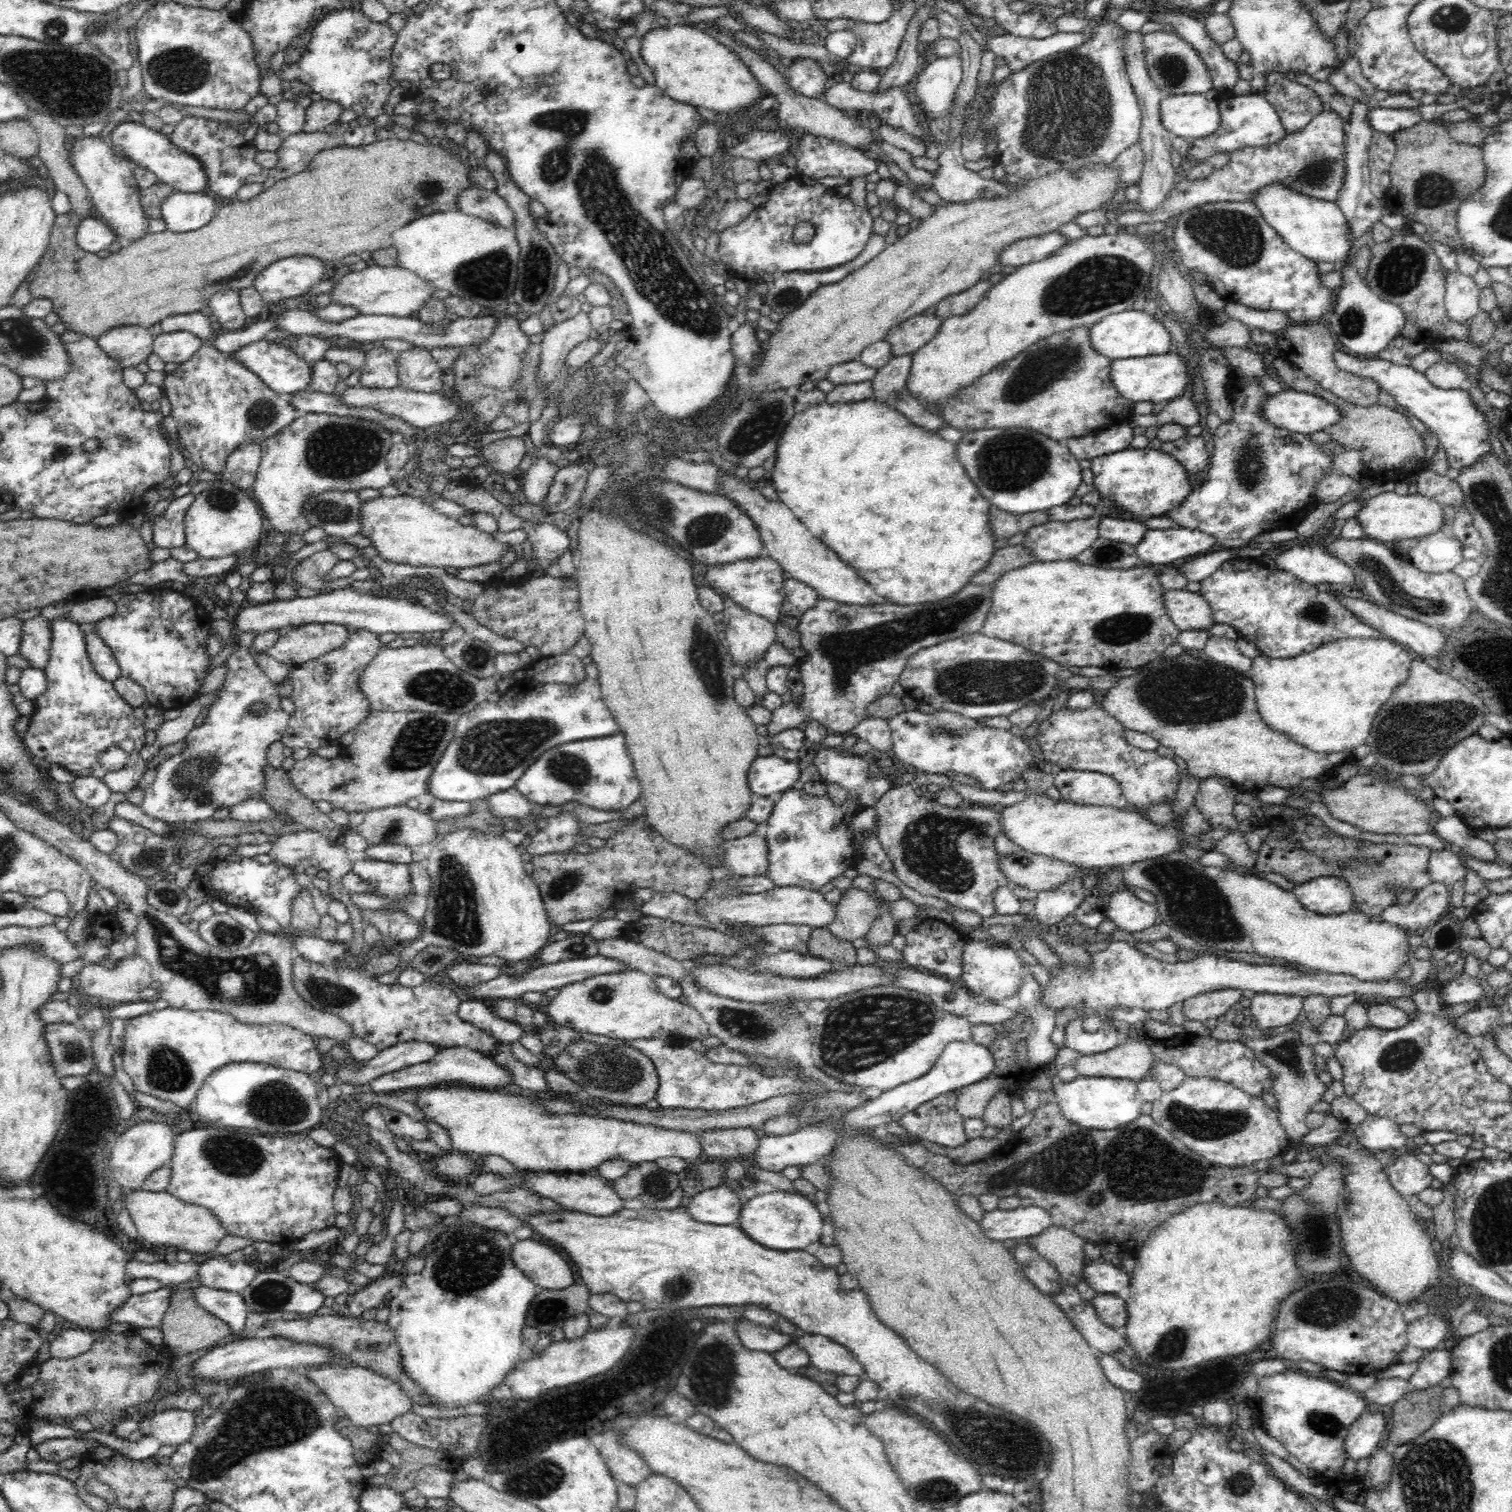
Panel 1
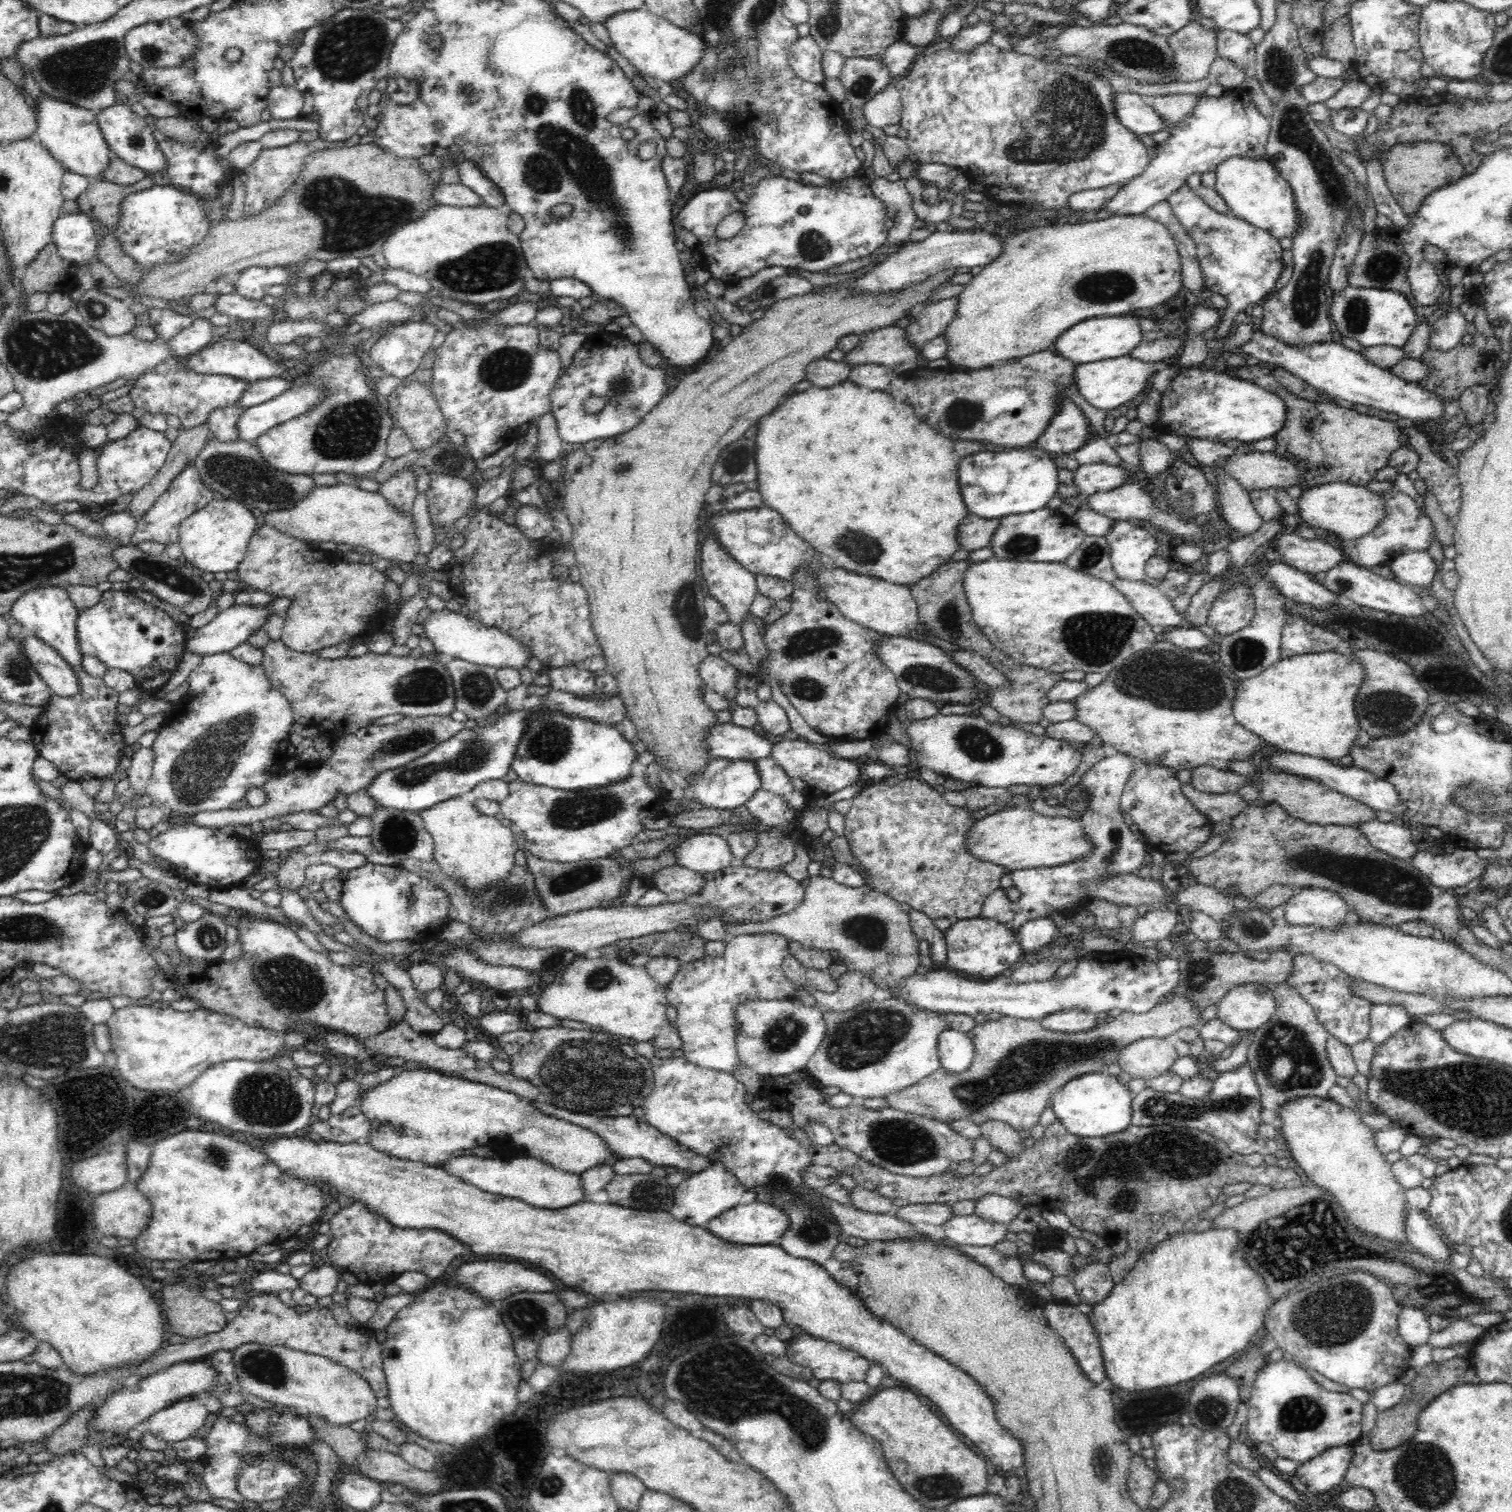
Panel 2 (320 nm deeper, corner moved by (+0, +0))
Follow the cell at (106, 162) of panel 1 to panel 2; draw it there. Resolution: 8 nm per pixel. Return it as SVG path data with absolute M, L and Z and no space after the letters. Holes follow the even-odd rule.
M42 94L36 102L35 113L38 128L31 139L46 147L70 173L87 177L91 182L99 181L110 166L112 153L104 135L99 130L94 112L72 106L70 102L59 102Z

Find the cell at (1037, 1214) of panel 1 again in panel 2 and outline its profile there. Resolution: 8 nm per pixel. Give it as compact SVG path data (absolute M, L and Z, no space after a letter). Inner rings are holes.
M975 1214L953 1216L941 1228L947 1240L966 1246L992 1246L1003 1241L1010 1231L1005 1223L988 1222Z

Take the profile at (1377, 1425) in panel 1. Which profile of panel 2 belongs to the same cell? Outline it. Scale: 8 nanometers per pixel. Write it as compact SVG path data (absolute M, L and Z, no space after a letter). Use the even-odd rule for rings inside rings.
M1350 1444L1322 1451L1298 1465L1294 1474L1289 1476L1289 1484L1299 1494L1328 1494L1334 1486L1343 1481L1351 1460Z

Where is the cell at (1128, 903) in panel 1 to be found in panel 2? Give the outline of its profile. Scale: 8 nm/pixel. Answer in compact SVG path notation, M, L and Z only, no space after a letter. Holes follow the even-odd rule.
M1172 908L1150 910L1134 922L1133 940L1139 945L1152 945L1168 938L1176 928L1176 924L1178 924L1178 918Z

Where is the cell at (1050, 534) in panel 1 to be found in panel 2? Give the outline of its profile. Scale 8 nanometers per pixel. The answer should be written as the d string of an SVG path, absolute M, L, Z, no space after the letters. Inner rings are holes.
M1044 507L1031 513L999 518L998 528L994 531L989 546L993 555L1002 560L1064 563L1080 546L1086 535L1071 517L1058 509Z

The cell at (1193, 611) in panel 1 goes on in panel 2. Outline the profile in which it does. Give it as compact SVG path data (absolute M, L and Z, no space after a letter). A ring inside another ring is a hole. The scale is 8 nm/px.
M1136 579L1114 580L1114 589L1122 592L1134 611L1138 612L1151 626L1163 626L1165 629L1185 625L1185 614L1179 614L1172 601L1164 594L1160 586L1153 586Z

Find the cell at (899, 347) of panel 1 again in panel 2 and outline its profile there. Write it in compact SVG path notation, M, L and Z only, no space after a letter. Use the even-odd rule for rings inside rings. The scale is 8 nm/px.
M885 326L859 336L856 348L845 352L843 361L852 366L881 364L892 369L895 375L915 369L919 355L917 346L909 341L905 328Z

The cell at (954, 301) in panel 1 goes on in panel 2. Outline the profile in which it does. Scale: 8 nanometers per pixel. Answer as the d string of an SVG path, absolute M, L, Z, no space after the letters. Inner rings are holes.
M958 297L940 299L918 309L905 328L907 338L920 351L926 342L942 335L954 320Z

